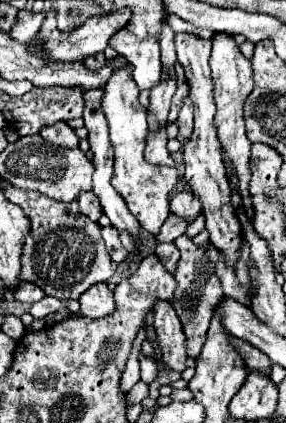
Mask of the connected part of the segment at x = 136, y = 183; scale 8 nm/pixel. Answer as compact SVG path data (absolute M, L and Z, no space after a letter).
M123 66L113 72L113 78L105 86L103 96L103 112L109 122L111 144L115 150L115 172L111 184L123 196L131 214L139 220L141 228L147 230L153 238L157 238L159 228L169 216L169 196L179 182L179 170L169 166L153 166L147 164L143 158L145 150L145 136L149 130L147 124L147 110L139 104L139 88L133 82L133 66Z

